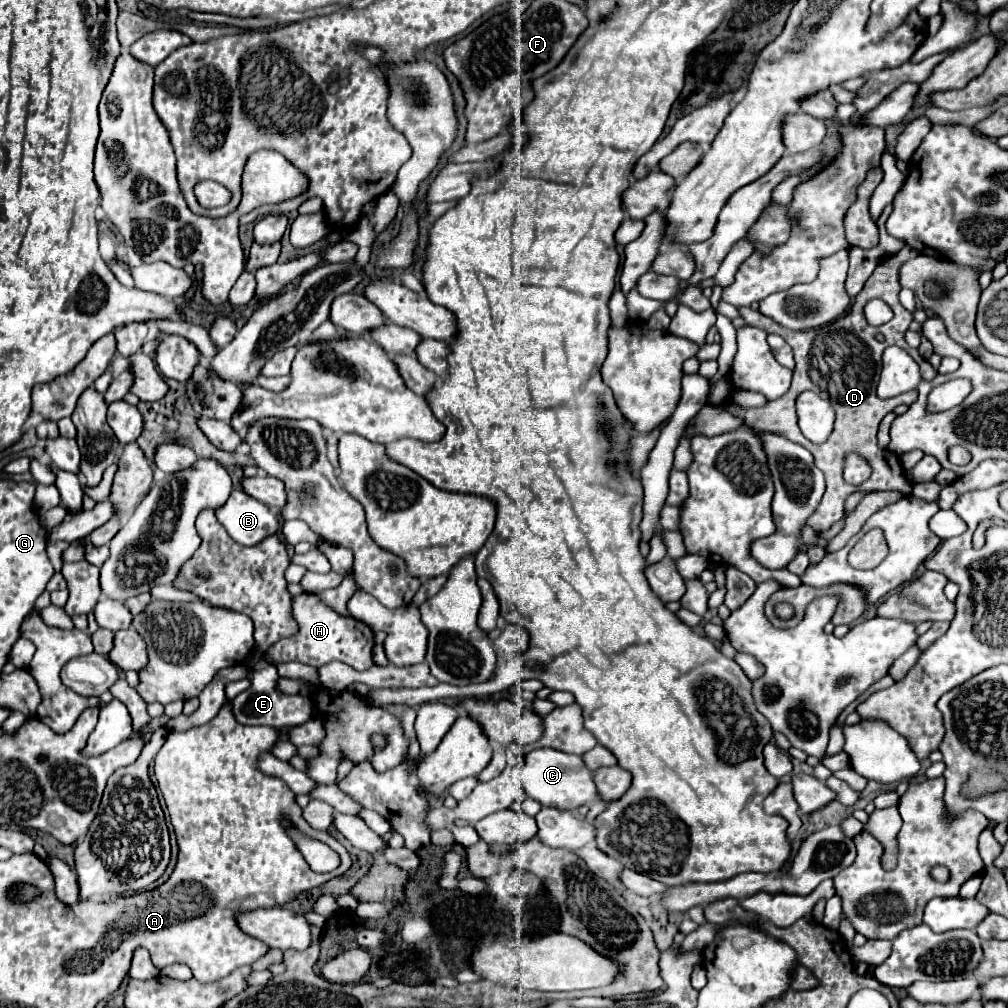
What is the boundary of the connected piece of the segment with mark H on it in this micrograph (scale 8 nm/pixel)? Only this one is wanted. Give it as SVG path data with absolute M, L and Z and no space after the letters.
M294 595L292 597L292 617L298 623L298 633L280 639L268 649L268 657L276 663L282 661L300 661L312 667L322 667L330 661L342 661L356 671L366 671L374 665L372 661L372 647L374 647L374 631L352 617L336 615L318 595Z

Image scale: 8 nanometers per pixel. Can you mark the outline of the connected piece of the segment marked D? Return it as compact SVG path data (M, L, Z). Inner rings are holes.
M905 245L895 255L895 259L892 261L884 261L880 265L880 269L876 269L872 273L872 277L866 281L864 289L856 295L850 311L824 325L824 327L818 327L818 329L808 329L808 331L792 331L792 329L786 329L778 323L774 323L772 319L764 317L760 311L752 311L750 307L740 307L740 317L752 325L752 327L760 327L764 329L766 333L776 333L780 337L784 337L784 341L794 349L794 359L796 359L796 369L794 369L794 379L792 379L792 385L790 389L774 399L774 401L768 401L764 407L748 407L744 409L744 421L750 425L750 427L756 427L756 429L764 429L764 431L774 431L774 433L780 433L788 439L792 439L794 443L800 443L802 447L806 447L808 451L812 451L814 455L814 461L816 461L816 467L824 473L826 477L826 493L818 505L818 509L814 511L814 515L808 519L808 525L814 529L814 531L826 531L830 529L836 521L840 521L844 515L846 515L846 499L856 493L856 491L882 491L882 489L896 489L896 491L902 491L902 493L910 493L912 491L912 485L910 481L906 479L906 471L902 469L900 461L894 459L892 455L892 463L886 459L886 453L888 451L882 451L878 447L878 441L876 441L876 431L878 431L878 423L882 421L882 417L886 413L890 413L894 407L906 403L906 405L912 405L916 399L918 399L918 391L908 391L908 393L902 393L898 397L892 397L892 399L880 399L876 395L876 385L878 385L878 375L880 375L880 357L882 357L882 351L886 349L886 345L898 345L902 347L904 351L908 351L912 357L916 357L916 363L920 365L920 373L922 373L922 379L924 381L930 381L932 377L938 375L938 371L934 371L934 367L920 357L918 349L910 349L904 341L904 333L908 331L908 325L912 321L910 317L910 311L906 311L900 301L898 301L898 291L900 291L900 281L898 281L898 267L901 267L907 260L912 258L912 248L909 245ZM874 297L880 297L888 303L888 307L894 311L894 317L892 321L880 325L880 327L872 327L866 323L864 319L864 305L874 299ZM874 333L884 333L886 341L884 343L878 343L874 339ZM802 391L816 391L820 397L824 399L830 399L834 411L836 411L836 421L834 421L834 431L832 435L828 437L826 443L822 445L814 445L810 443L802 431L798 429L798 415L796 415L796 399ZM848 453L856 453L860 457L864 457L868 461L868 465L872 467L872 475L868 481L864 481L862 485L854 487L854 485L848 485L842 477L842 463L846 459Z

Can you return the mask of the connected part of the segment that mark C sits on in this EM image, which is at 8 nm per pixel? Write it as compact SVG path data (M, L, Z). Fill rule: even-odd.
M534 749L526 755L522 767L514 771L514 781L524 787L526 795L544 807L554 809L578 809L584 803L596 799L596 787L592 783L592 773L584 767L582 757L560 753L556 749Z

